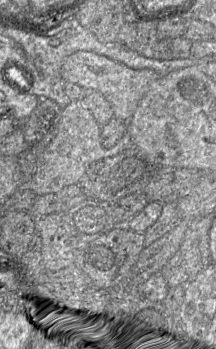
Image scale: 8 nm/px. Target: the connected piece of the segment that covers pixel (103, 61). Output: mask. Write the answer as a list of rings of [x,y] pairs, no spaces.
[[[77,51],[67,56],[61,66],[61,76],[65,83],[99,92],[110,103],[114,118],[123,123],[131,119],[151,84],[160,77],[151,69],[132,69],[91,51]]]

